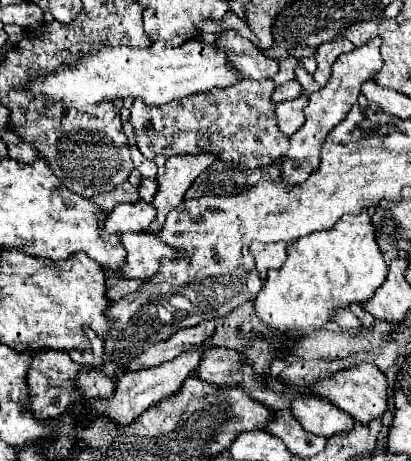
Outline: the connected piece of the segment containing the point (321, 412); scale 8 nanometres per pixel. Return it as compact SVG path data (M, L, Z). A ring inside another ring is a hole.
M294 397L290 401L290 411L294 419L310 433L320 437L332 437L340 431L350 431L354 427L354 419L318 397Z

